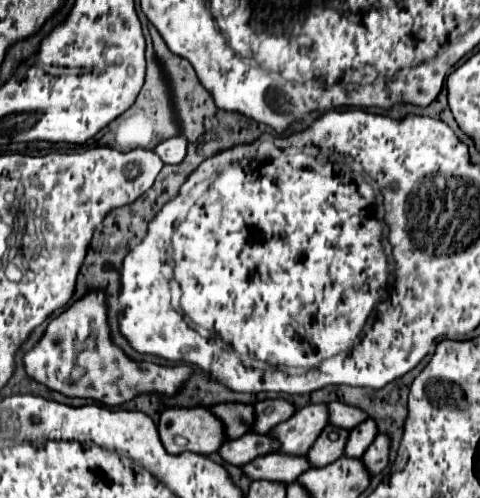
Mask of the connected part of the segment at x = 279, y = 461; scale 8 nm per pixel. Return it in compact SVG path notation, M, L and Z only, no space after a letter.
M266 454L264 458L256 458L242 466L242 470L252 480L278 480L278 482L296 482L300 474L304 474L310 466L306 456L292 456L292 454Z

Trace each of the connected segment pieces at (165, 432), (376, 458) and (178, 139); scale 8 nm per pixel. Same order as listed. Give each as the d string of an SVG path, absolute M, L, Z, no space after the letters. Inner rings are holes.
M168 408L160 416L158 432L164 448L170 454L200 452L214 454L228 440L222 420L218 420L208 408ZM176 436L184 436L188 444L182 448L174 442Z
M378 434L378 438L362 456L362 462L368 464L370 474L378 474L388 466L388 452L390 452L390 436Z
M178 134L174 138L168 138L168 140L160 142L154 148L154 152L162 158L164 164L180 164L186 156L186 148L188 148L188 140L182 134Z

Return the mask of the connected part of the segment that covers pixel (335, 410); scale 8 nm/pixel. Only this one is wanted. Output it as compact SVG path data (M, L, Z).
M330 402L330 424L334 424L334 426L344 426L344 428L352 430L366 418L368 418L368 414L356 406L348 406L344 402Z

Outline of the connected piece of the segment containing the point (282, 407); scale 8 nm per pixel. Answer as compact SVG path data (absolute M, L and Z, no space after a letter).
M274 398L274 400L262 400L254 404L256 408L256 422L254 422L254 432L266 434L280 422L292 418L296 412L296 406L286 402L284 398Z

